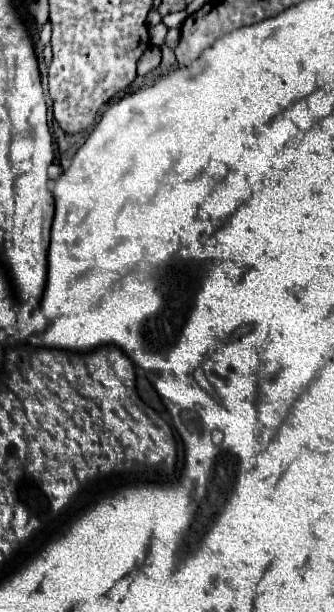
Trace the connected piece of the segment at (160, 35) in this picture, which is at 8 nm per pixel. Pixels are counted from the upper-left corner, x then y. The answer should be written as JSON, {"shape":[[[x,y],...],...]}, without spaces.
{"shape":[[[162,22],[155,26],[149,26],[148,31],[150,41],[153,45],[162,46],[165,44],[165,37],[168,31],[168,27],[165,26]]]}

